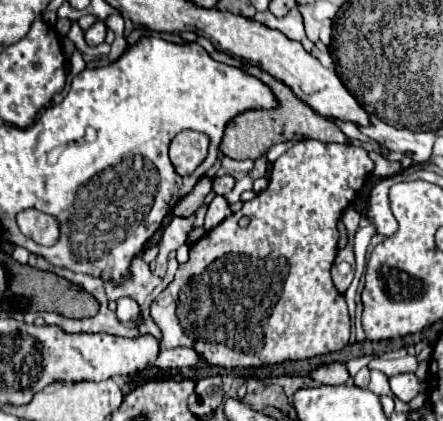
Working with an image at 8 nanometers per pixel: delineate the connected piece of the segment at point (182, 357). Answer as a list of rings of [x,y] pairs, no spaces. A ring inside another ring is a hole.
[[[161,348],[153,366],[165,370],[165,368],[183,368],[183,366],[205,366],[205,362],[191,348],[175,348],[175,350]]]

